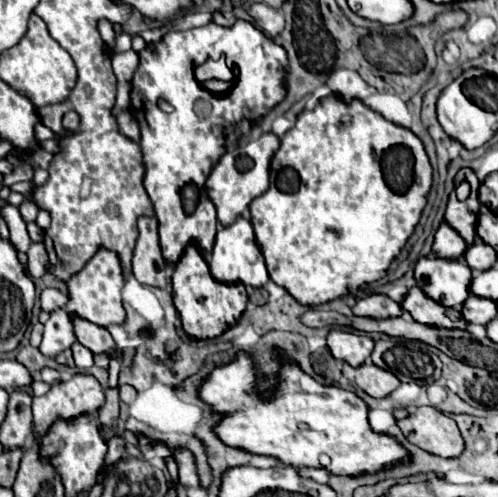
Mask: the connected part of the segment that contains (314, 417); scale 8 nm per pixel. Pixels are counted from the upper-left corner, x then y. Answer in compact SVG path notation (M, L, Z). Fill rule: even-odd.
M274 348L278 360L278 382L272 390L256 392L258 364L244 350L228 364L210 370L208 378L198 386L198 396L220 414L214 426L216 436L232 448L250 454L262 454L280 460L282 464L322 468L320 454L330 456L330 470L336 476L362 476L380 470L390 470L396 464L412 462L410 452L390 434L378 434L370 428L368 406L354 392L334 385L320 384L310 378L298 362L284 356Z

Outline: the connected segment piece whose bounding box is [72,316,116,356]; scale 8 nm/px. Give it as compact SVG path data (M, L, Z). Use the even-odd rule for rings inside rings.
M78 316L72 318L72 324L74 324L74 334L82 346L90 348L94 354L106 352L108 356L116 356L116 344L106 328L98 326L90 320L78 318Z

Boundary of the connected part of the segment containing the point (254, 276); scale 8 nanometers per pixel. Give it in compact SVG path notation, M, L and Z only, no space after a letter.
M242 216L232 226L222 226L218 230L212 254L208 258L208 264L210 264L212 276L220 282L226 282L226 284L242 282L246 286L260 288L270 280L266 264L264 264L264 256L262 256L260 246L256 244L256 238L254 238L254 228L252 228L250 220L246 220Z

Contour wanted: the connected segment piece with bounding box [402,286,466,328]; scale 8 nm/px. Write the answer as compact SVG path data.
M414 286L408 290L408 294L402 298L402 308L412 314L416 322L436 326L436 328L466 328L464 318L454 308L444 308L442 304L436 304L428 296L424 296L420 286Z

